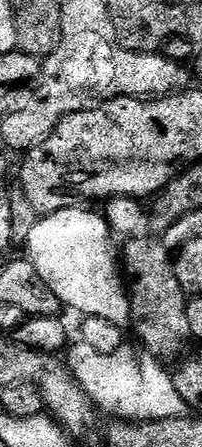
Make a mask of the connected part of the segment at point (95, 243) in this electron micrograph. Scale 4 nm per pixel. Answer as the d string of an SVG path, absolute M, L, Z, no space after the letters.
M72 207L70 209L62 209L50 215L40 216L36 226L33 227L33 231L29 234L29 239L25 246L25 252L27 252L26 256L31 261L33 267L37 269L37 275L41 275L41 279L48 285L49 290L53 291L63 307L67 309L76 309L79 315L83 317L100 317L101 319L109 319L109 323L117 323L118 325L126 326L131 320L131 298L127 295L125 281L121 276L121 261L117 256L117 245L115 249L114 243L111 242L111 239L113 240L113 232L107 223L106 216L104 216L102 212L90 213L87 209L90 208Z

